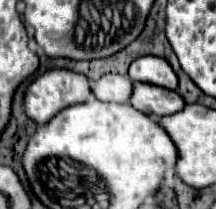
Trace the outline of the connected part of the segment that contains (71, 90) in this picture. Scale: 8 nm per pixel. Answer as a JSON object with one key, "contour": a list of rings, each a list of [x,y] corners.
{"contour":[[[52,69],[30,83],[24,95],[24,111],[38,125],[44,125],[68,105],[84,103],[92,97],[88,77],[68,69]]]}

